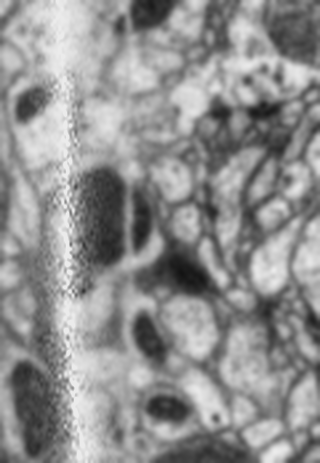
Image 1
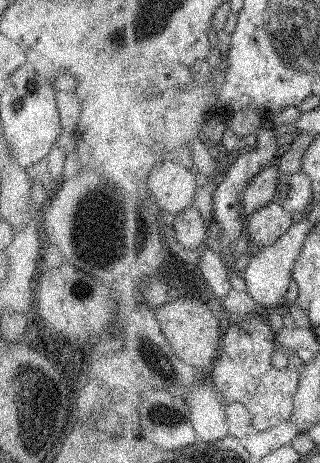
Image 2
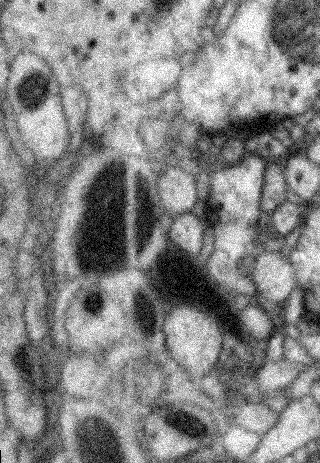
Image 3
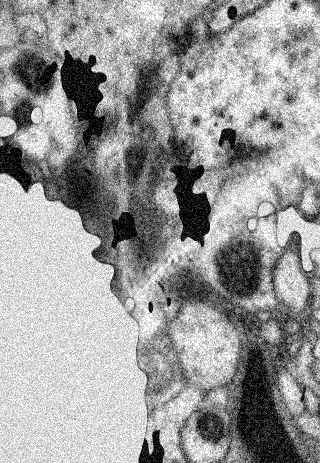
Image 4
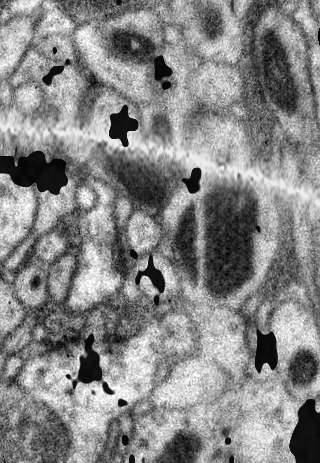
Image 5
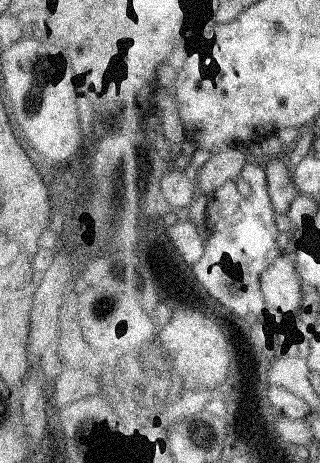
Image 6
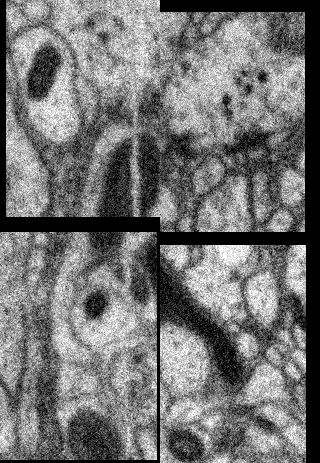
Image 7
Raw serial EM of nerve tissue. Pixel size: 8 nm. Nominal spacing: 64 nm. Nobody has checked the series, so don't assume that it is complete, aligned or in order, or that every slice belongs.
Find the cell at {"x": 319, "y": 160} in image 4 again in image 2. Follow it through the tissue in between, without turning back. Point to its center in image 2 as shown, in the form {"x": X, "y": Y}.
{"x": 296, "y": 192}

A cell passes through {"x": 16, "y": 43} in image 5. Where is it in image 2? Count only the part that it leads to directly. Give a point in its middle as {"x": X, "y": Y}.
{"x": 310, "y": 408}

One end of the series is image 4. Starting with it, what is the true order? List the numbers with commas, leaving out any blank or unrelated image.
4, 6, 7, 3, 5, 1, 2

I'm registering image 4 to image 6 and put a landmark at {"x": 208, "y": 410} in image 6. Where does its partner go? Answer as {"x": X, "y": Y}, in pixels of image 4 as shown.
{"x": 215, "y": 402}

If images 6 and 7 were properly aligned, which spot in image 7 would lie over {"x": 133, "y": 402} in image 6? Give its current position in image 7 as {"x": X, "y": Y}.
{"x": 130, "y": 399}

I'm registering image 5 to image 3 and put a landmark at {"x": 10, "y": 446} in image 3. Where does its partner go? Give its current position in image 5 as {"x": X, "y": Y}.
{"x": 295, "y": 12}

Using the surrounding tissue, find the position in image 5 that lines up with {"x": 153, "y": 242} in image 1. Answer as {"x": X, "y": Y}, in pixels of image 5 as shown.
{"x": 175, "y": 213}

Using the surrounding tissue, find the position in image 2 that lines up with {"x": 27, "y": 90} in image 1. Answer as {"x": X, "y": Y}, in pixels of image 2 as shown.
{"x": 25, "y": 82}

